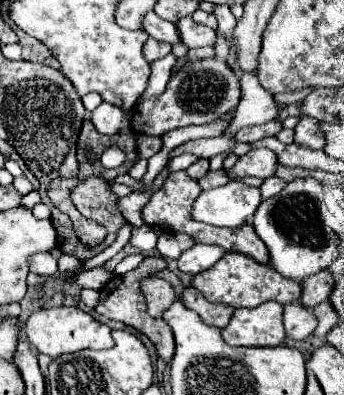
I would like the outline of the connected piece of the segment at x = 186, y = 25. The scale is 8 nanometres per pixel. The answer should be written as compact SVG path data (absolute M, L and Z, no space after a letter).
M183 17L181 21L177 21L177 29L181 33L183 43L189 49L199 49L199 47L213 47L217 43L217 33L211 27L199 25L195 23L191 17Z

